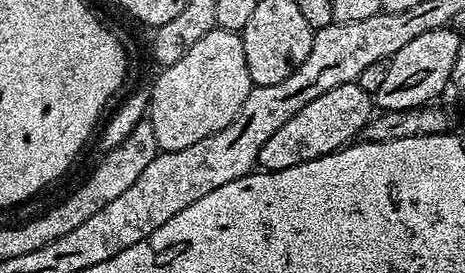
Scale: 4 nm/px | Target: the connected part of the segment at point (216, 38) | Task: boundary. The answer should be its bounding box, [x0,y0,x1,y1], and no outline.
[146,27,254,153]

